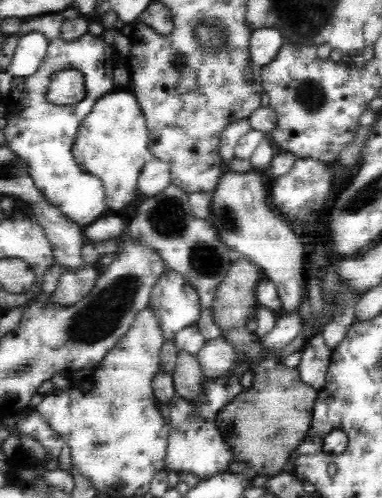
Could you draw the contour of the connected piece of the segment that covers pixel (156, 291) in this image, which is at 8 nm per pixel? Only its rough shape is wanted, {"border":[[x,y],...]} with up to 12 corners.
{"border":[[167,269],[149,305],[164,337],[196,325],[203,314],[196,288]]}

